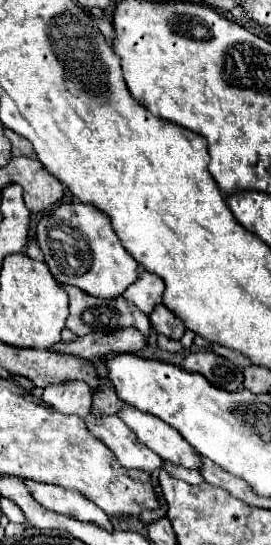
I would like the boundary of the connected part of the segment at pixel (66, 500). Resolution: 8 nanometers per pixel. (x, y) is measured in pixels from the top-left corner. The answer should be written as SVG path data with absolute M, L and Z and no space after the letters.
M25 479L25 483L29 483L33 499L37 499L37 503L41 503L45 509L83 521L93 521L105 529L113 529L109 515L105 515L95 503L89 503L89 499L85 499L79 491L71 491L59 485L33 483L33 479Z

